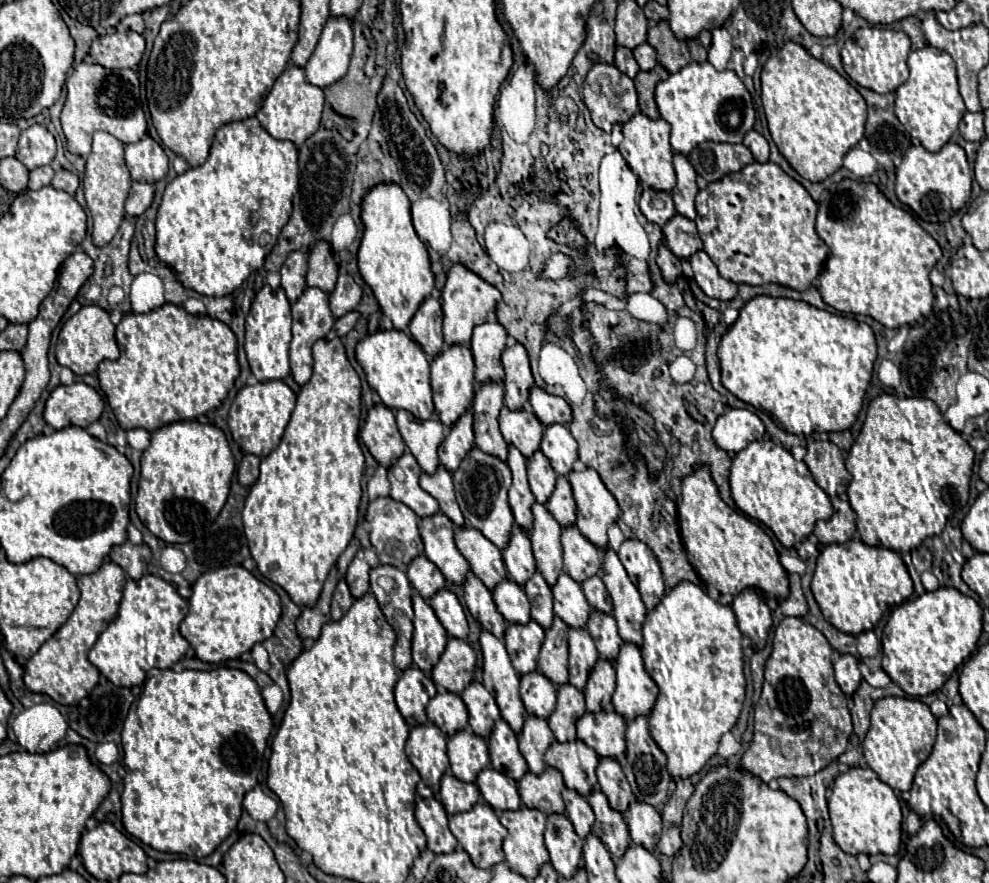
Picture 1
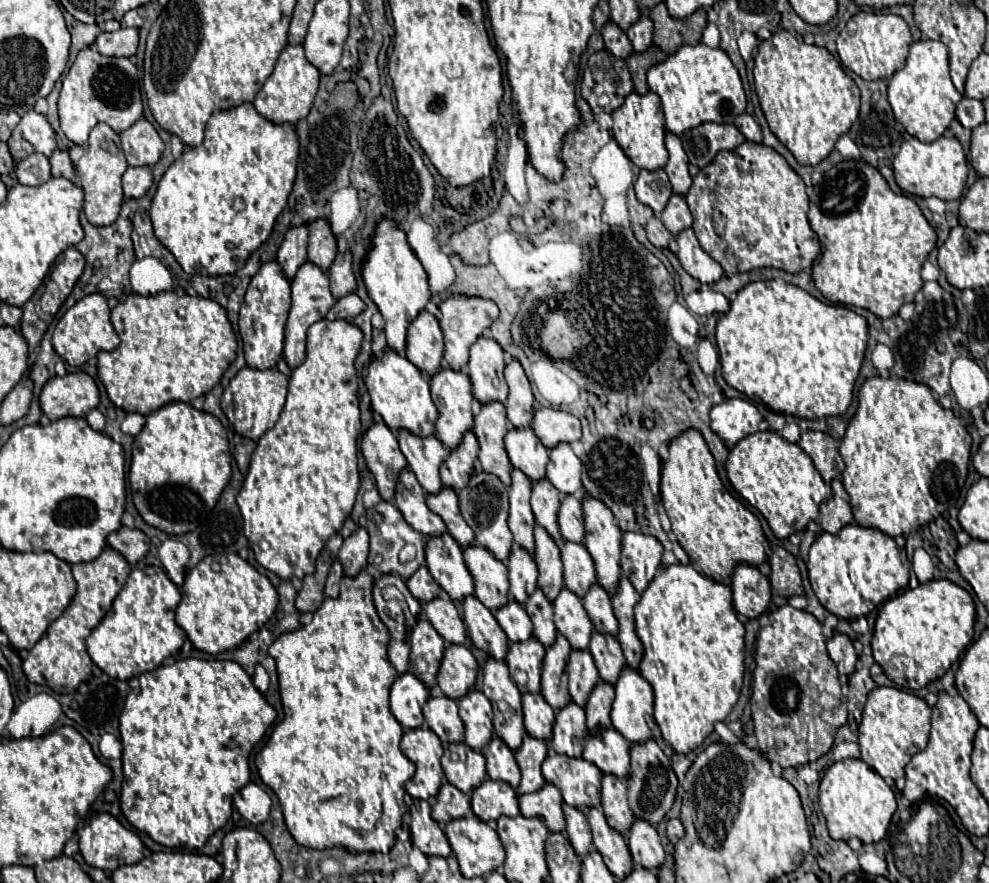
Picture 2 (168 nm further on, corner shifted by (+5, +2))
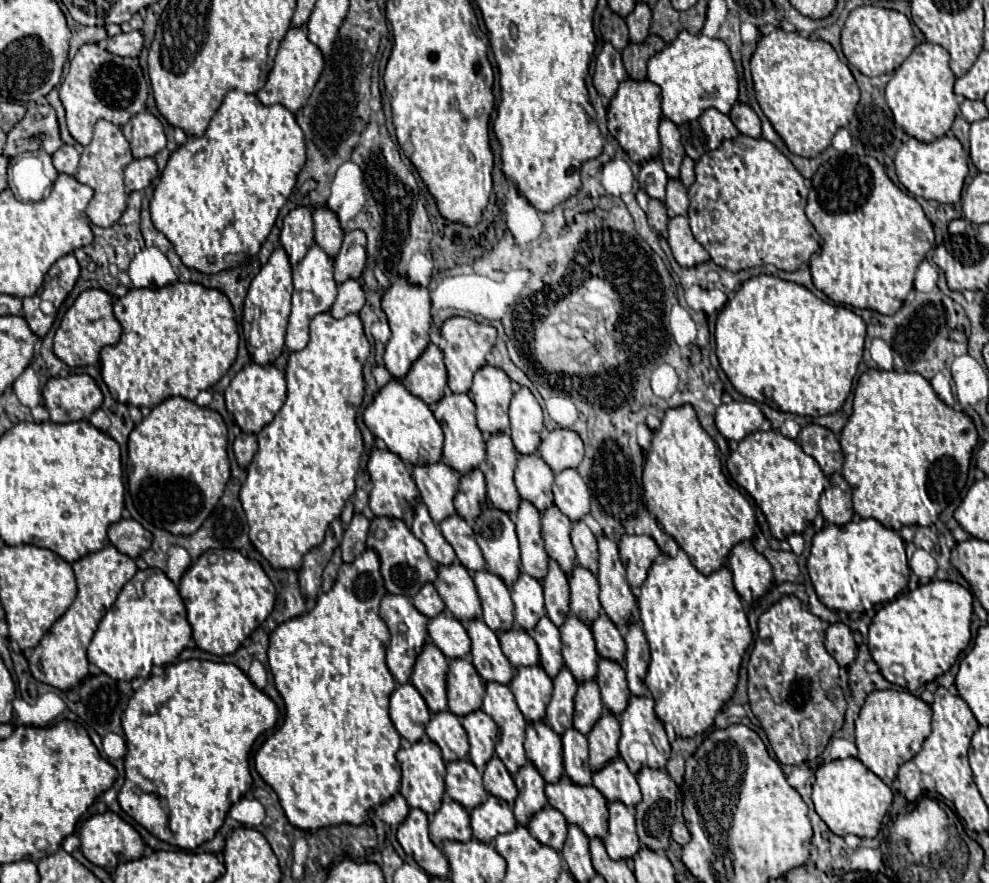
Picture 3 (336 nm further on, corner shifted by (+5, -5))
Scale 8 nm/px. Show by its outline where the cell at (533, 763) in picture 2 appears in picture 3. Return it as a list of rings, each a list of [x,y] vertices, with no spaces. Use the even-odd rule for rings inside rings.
[[[527,762],[523,768],[519,768],[519,772],[513,778],[515,778],[517,790],[519,790],[513,812],[515,812],[517,822],[527,826],[527,816],[531,816],[531,812],[539,812],[539,808],[547,806],[545,780],[531,762]]]

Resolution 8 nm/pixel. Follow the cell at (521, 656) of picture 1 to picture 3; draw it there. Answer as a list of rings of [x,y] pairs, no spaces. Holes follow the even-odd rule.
[[[539,664],[517,668],[517,674],[511,680],[509,688],[515,694],[517,706],[523,712],[525,720],[543,720],[547,700],[551,698],[551,678]]]

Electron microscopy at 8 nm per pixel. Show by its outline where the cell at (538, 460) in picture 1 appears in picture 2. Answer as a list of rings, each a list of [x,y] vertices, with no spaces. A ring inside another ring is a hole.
[[[541,479],[541,481],[533,483],[531,507],[533,507],[535,519],[557,541],[557,545],[563,545],[565,539],[561,537],[559,523],[557,523],[559,501],[561,501],[561,493],[547,479]]]

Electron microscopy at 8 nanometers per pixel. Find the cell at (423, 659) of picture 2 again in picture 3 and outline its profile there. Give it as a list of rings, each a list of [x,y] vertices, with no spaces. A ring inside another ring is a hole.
[[[427,642],[417,656],[411,684],[425,698],[431,712],[441,712],[447,708],[445,696],[445,676],[447,676],[447,658],[435,644]]]

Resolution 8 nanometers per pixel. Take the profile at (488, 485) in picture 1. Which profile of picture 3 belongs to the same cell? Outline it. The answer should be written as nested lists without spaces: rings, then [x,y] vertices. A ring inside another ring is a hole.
[[[483,502],[481,514],[473,520],[473,530],[485,556],[487,570],[495,572],[511,586],[515,576],[519,576],[519,542],[511,516],[505,510]]]

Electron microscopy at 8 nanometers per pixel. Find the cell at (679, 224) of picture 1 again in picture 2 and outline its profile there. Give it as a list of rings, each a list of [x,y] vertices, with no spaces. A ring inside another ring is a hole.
[[[673,193],[667,207],[663,209],[661,213],[661,221],[665,223],[665,227],[677,235],[679,231],[687,229],[693,225],[693,219],[691,219],[691,211],[687,207],[687,201],[685,201],[685,195],[677,195]]]

